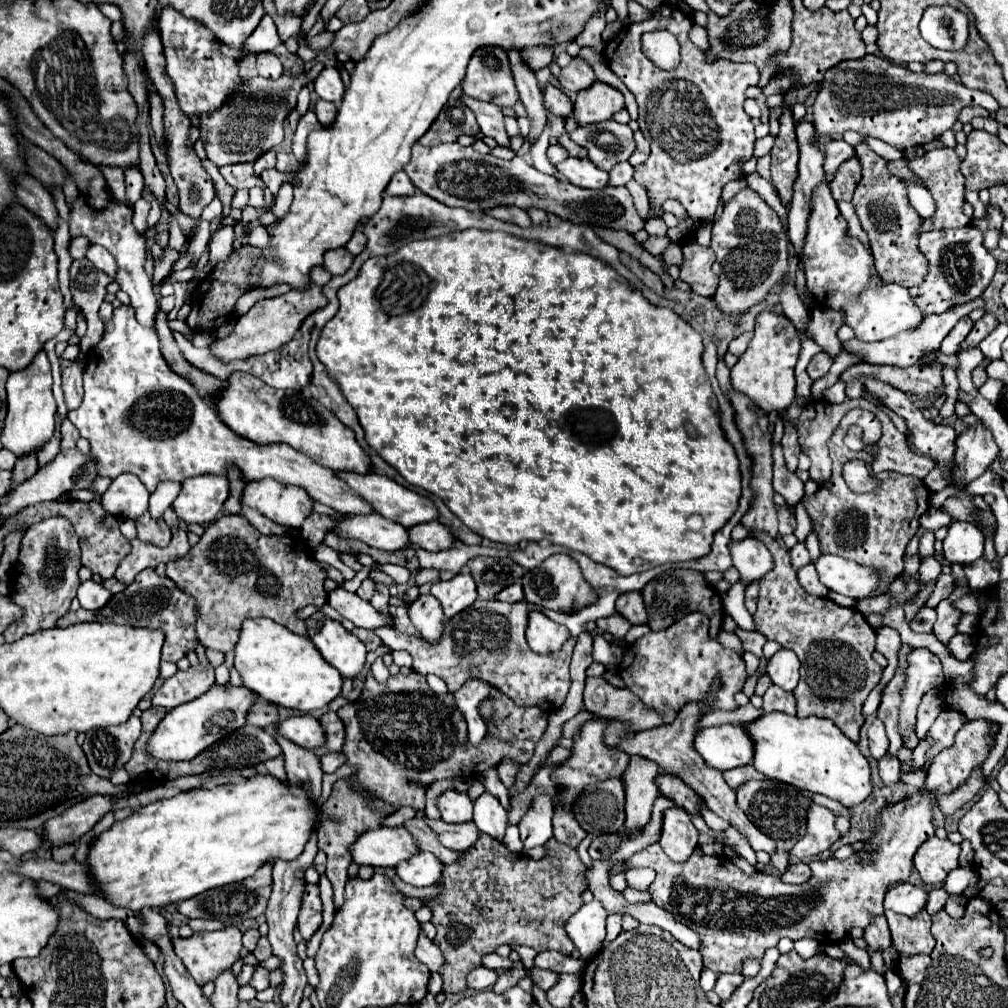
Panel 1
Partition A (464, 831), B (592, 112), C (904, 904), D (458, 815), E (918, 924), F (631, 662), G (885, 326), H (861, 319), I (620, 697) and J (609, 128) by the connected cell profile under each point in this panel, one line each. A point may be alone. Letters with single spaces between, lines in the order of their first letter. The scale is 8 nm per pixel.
A
B
C
D
E
F
G H
I
J

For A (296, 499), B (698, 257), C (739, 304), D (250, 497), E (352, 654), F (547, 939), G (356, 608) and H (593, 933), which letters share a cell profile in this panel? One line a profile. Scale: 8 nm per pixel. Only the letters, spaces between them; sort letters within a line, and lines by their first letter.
A D
B
C
E
F
G
H

